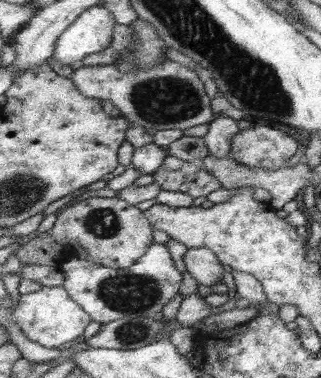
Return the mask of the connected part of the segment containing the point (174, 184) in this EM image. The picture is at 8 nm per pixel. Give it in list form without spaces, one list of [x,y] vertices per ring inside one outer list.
[[[170,154],[152,176],[153,182],[163,190],[185,192],[193,198],[206,197],[223,187],[216,176],[201,168],[199,164]]]

